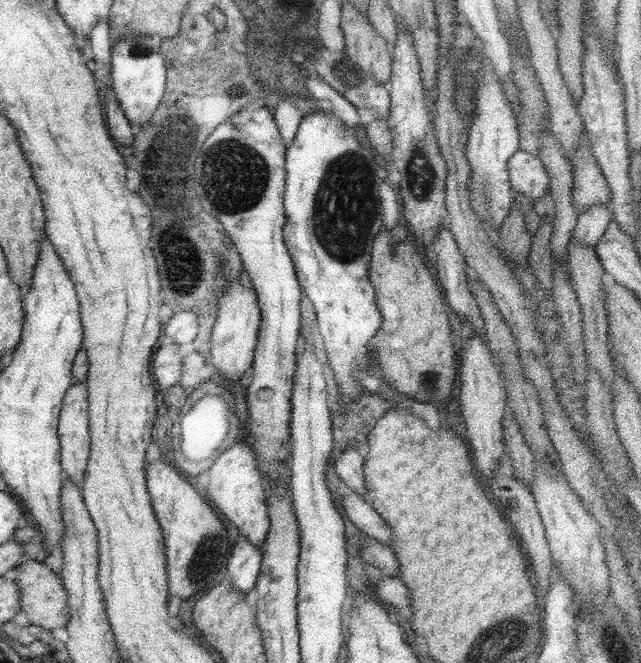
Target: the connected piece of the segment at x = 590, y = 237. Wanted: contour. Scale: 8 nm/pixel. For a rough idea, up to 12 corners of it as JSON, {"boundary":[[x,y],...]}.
{"boundary":[[591,206],[570,238],[594,246],[609,224],[607,206]]}

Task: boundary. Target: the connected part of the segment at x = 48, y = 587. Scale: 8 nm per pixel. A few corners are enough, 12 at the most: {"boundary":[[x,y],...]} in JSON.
{"boundary":[[19,561],[14,582],[29,625],[65,626],[60,577],[44,563]]}

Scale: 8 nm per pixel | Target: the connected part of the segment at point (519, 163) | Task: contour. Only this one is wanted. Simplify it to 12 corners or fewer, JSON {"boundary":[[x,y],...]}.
{"boundary":[[517,150],[506,168],[512,194],[534,202],[547,193],[547,174]]}

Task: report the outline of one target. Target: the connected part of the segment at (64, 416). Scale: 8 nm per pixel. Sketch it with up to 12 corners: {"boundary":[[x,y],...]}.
{"boundary":[[74,356],[56,433],[62,473],[82,488],[89,456],[87,357]]}

